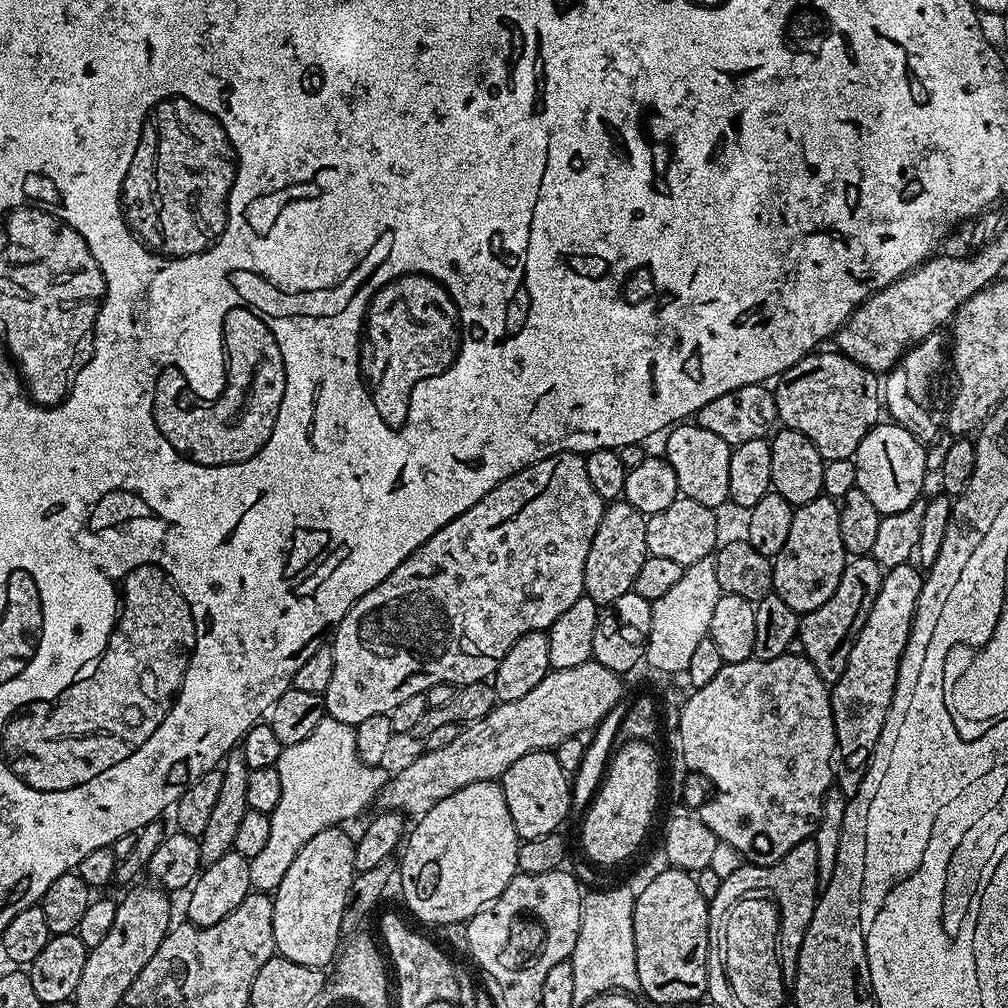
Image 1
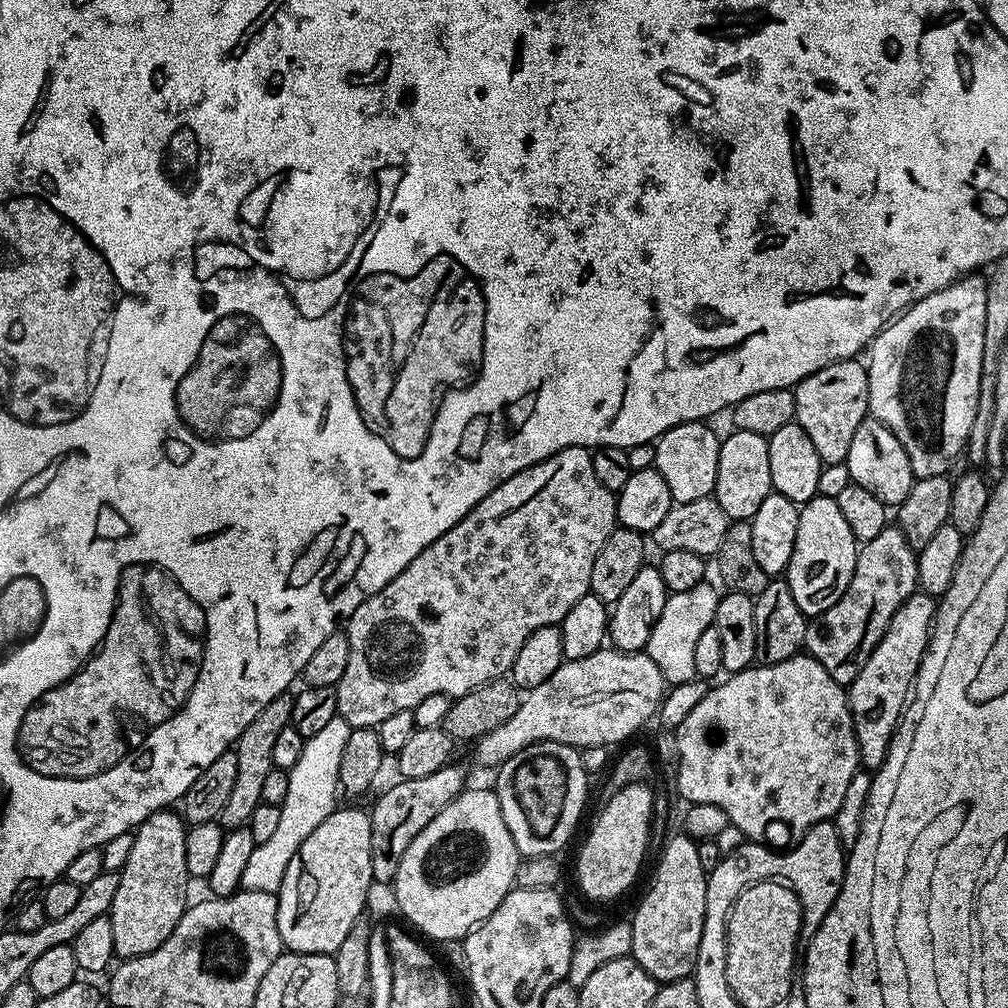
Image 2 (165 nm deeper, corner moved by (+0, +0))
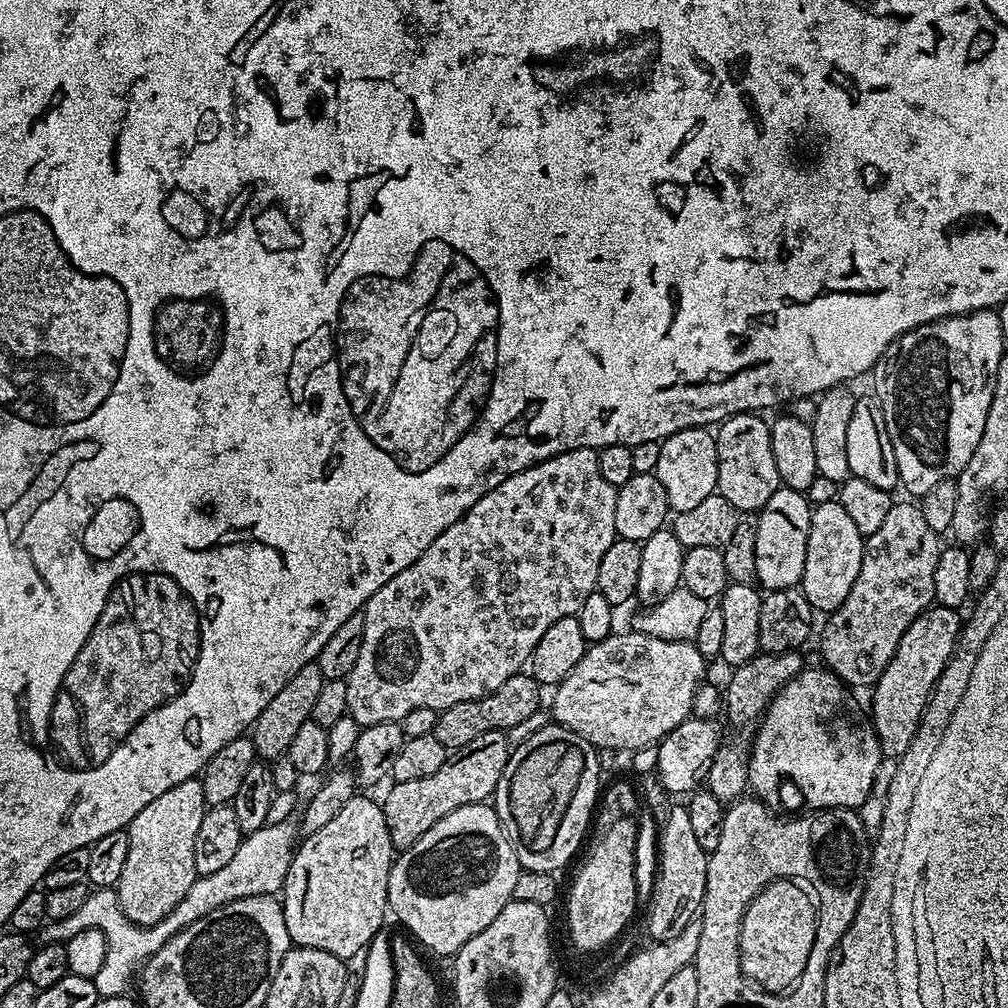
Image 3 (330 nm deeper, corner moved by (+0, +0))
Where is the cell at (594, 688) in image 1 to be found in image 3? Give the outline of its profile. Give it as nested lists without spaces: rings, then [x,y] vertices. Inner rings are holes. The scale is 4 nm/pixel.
[[[617,631],[598,643],[585,647],[584,657],[570,670],[561,684],[555,685],[550,716],[555,723],[586,738],[593,748],[635,750],[659,745],[664,737],[692,716],[692,703],[701,688],[706,658],[698,654],[695,643],[686,640],[663,640],[645,632]]]

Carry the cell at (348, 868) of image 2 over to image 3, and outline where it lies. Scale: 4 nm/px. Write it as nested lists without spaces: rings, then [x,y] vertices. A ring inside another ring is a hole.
[[[358,794],[354,798],[350,798],[350,802],[346,802],[346,806],[342,806],[342,810],[338,810],[338,815],[331,822],[326,822],[326,826],[322,826],[322,830],[314,830],[314,834],[304,836],[299,841],[298,847],[292,853],[290,870],[286,874],[286,882],[282,889],[286,930],[290,934],[293,945],[301,948],[313,948],[314,950],[326,950],[326,954],[334,954],[337,958],[345,962],[351,961],[351,956],[357,955],[359,957],[368,947],[371,940],[375,938],[375,935],[385,927],[384,912],[386,916],[386,913],[389,911],[388,879],[390,878],[393,859],[394,849],[390,842],[390,830],[386,830],[384,809],[377,801],[375,804],[370,797],[364,796],[364,794]]]

